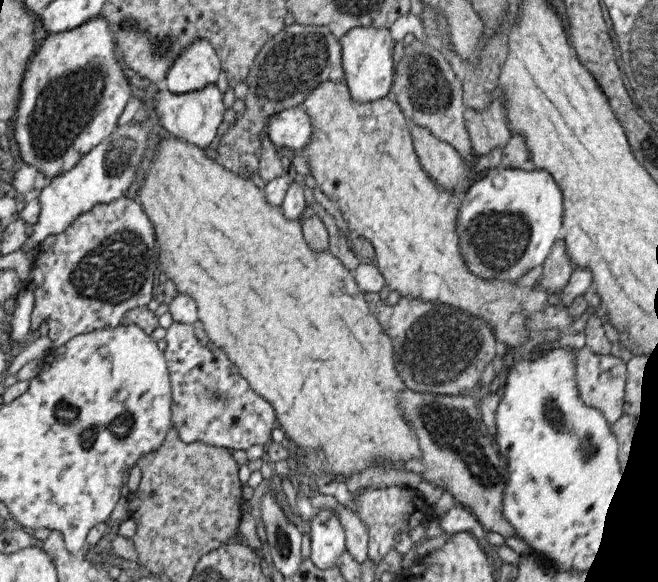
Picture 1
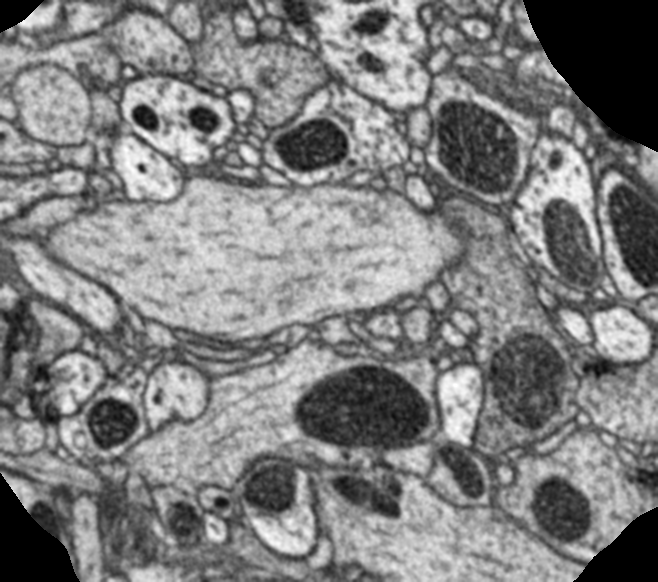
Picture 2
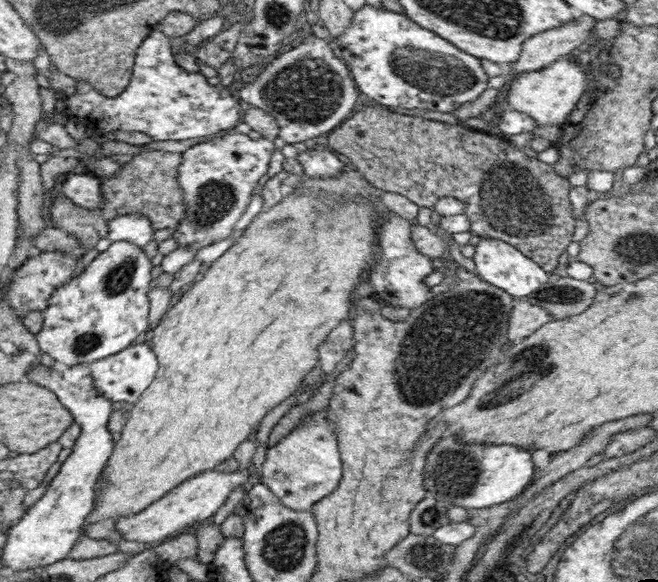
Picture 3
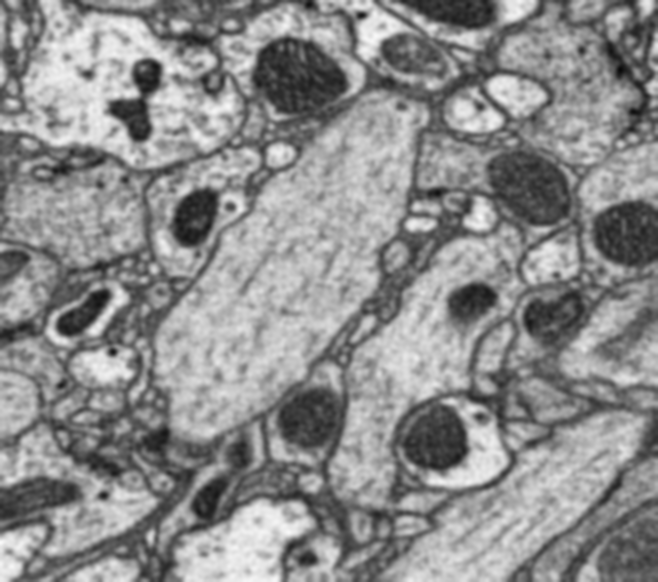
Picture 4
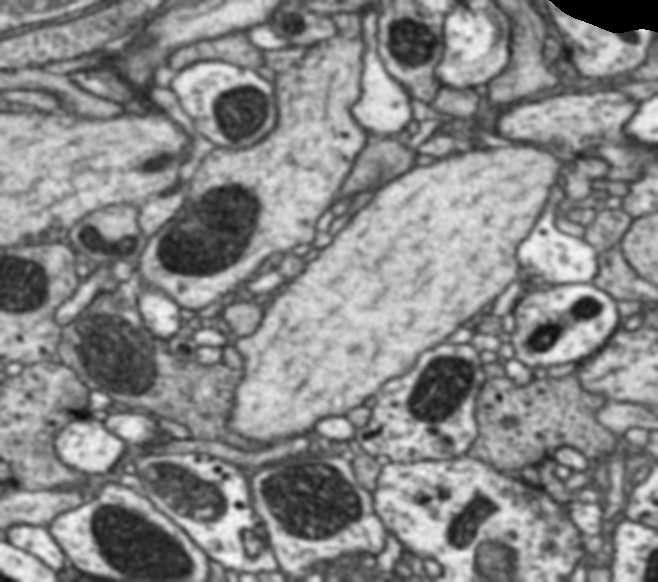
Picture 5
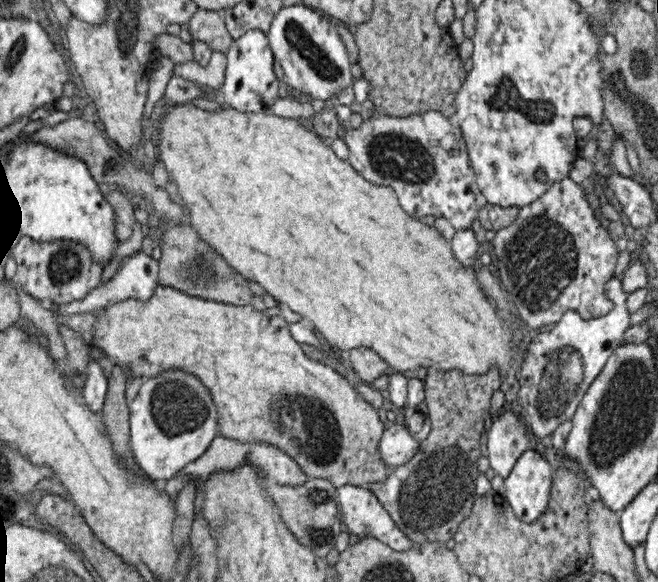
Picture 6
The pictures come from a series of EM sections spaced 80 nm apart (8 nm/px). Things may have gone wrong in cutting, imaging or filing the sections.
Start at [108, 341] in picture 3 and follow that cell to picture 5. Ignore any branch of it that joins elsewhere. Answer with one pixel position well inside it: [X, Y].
[570, 320]

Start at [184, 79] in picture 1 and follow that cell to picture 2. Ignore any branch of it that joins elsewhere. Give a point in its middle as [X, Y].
[622, 338]

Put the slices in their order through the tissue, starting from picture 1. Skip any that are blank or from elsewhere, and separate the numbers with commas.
1, 4, 6, 5, 2, 3

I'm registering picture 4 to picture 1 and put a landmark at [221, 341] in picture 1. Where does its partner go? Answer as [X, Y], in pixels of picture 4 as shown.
[249, 203]

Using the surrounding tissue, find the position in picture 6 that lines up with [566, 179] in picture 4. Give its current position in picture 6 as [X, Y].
[442, 528]

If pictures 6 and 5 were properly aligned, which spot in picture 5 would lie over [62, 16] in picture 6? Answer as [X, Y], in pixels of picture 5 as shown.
[654, 87]

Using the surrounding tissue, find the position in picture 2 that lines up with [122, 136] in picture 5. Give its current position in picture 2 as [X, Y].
[380, 541]

